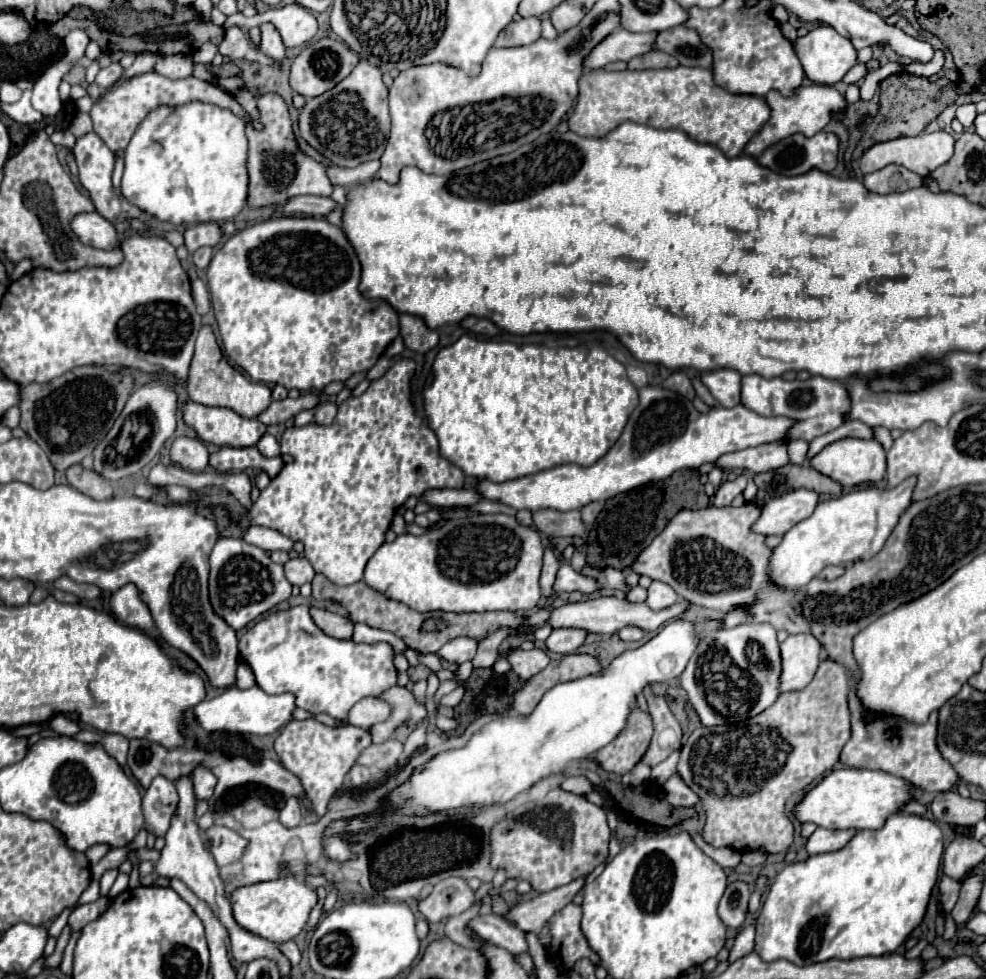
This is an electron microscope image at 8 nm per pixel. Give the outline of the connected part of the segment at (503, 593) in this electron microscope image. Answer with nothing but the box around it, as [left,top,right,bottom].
[363,513,543,611]

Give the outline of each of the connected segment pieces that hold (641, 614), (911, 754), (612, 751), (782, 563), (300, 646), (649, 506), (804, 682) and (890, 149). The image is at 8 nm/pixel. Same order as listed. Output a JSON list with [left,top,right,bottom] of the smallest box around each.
[[547,597,691,633],[841,689,957,791],[589,707,653,775],[769,475,917,589],[239,605,397,719],[587,471,709,569],[779,635,819,691],[861,131,955,177]]

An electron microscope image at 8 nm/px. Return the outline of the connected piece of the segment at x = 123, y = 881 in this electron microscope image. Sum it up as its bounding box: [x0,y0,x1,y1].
[108,873,129,899]

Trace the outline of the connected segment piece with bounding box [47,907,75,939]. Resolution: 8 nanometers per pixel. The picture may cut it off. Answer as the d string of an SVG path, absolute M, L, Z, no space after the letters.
M69 907L69 909L65 909L65 911L63 911L63 913L61 913L61 915L59 915L59 917L57 917L57 919L55 919L55 921L53 921L49 927L47 927L49 935L53 935L53 937L57 939L57 935L61 933L61 929L67 925L67 917L69 917L69 913L71 913L73 909L75 909L75 907Z

